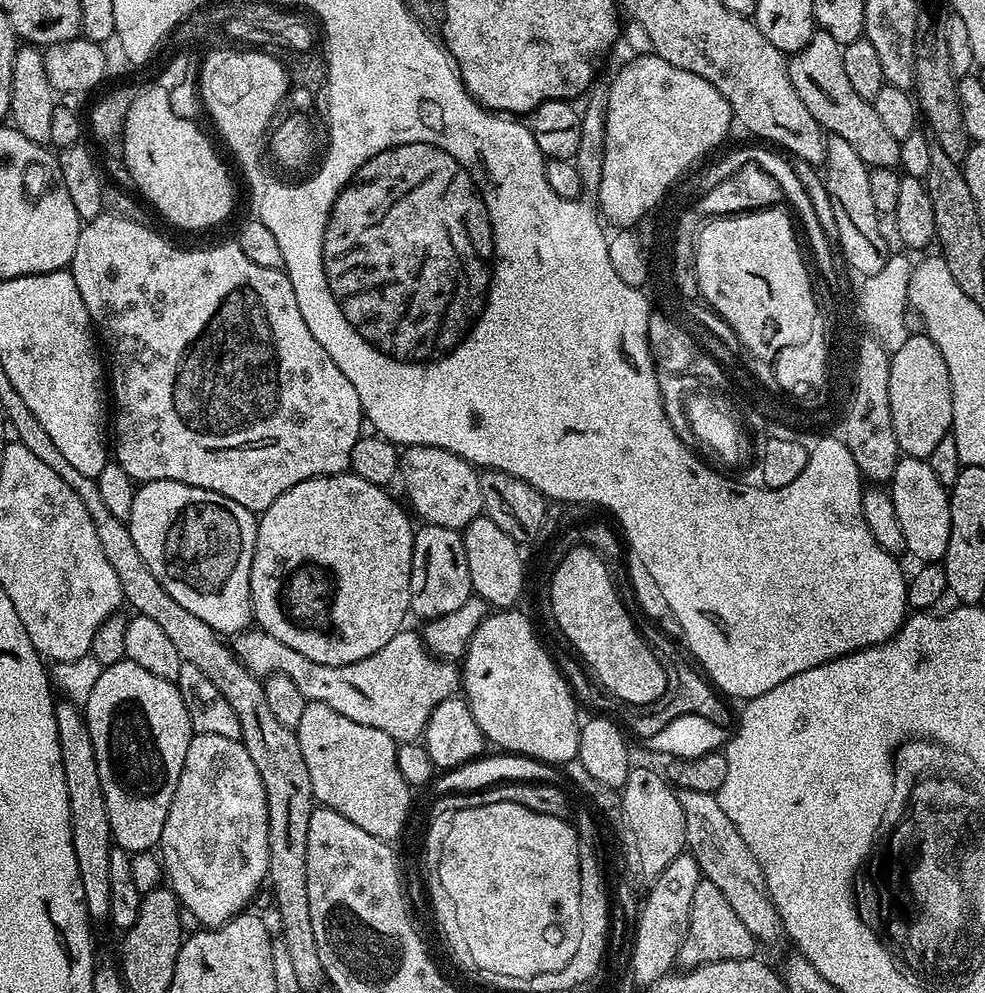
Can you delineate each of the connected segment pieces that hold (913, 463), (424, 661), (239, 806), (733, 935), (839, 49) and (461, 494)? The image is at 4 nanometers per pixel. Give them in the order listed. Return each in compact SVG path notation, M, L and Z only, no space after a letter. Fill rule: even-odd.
M901 455L890 481L894 510L898 510L898 523L906 537L907 555L917 556L920 562L940 562L950 542L949 489L930 470L927 460Z
M245 630L234 640L234 651L246 670L261 678L277 674L290 678L305 701L322 702L330 706L330 710L362 722L362 726L383 730L401 744L419 741L430 714L434 714L434 706L457 695L462 688L461 669L432 655L424 647L423 639L409 630L394 634L394 638L390 638L382 650L370 654L370 658L333 668L322 662L310 662L310 658L298 654L298 650L290 650L290 646L278 642L269 632L252 631Z
M218 734L193 735L190 746L186 750L186 762L182 774L178 778L178 790L174 790L174 798L170 802L170 810L166 814L166 826L162 826L162 838L158 845L160 863L164 865L167 887L179 898L183 911L194 914L204 928L220 928L227 920L233 920L249 907L248 904L256 896L260 886L264 886L268 878L268 859L270 858L270 842L268 841L268 815L266 814L266 790L262 790L262 778L258 778L258 770L250 754L246 754L246 746L234 738L218 738Z
M702 878L698 882L698 890L694 890L694 906L686 938L682 942L680 959L681 969L697 968L700 964L709 964L715 960L746 960L758 948L758 941L746 930L738 915L734 914L733 907L726 902L718 886L712 881Z
M819 30L812 33L810 42L802 46L802 50L791 53L788 69L790 82L794 82L794 90L798 90L798 98L806 102L806 110L814 114L825 133L846 138L858 158L868 164L869 169L893 168L900 163L900 141L895 140L886 131L884 123L874 114L871 100L860 97L846 75L846 65L843 64L844 49L830 34Z
M408 446L399 457L398 476L408 487L407 503L411 511L421 516L424 524L463 530L484 510L482 486L477 469L458 454L438 446Z

